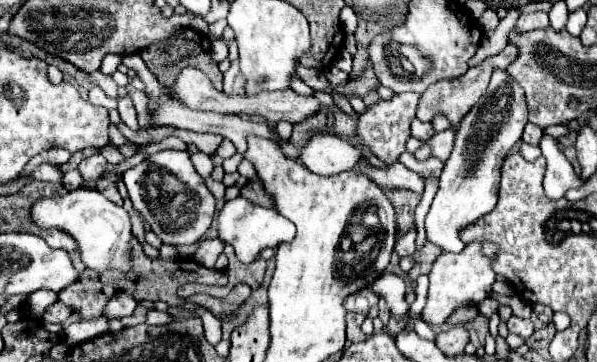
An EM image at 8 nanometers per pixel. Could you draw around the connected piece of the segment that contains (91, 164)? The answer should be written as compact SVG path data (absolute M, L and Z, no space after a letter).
M92 155L92 157L84 159L84 161L78 165L78 171L80 171L82 179L84 179L84 183L82 183L84 189L90 189L88 183L94 181L94 179L98 179L98 177L102 175L104 165L106 165L106 159L104 159L102 155Z

